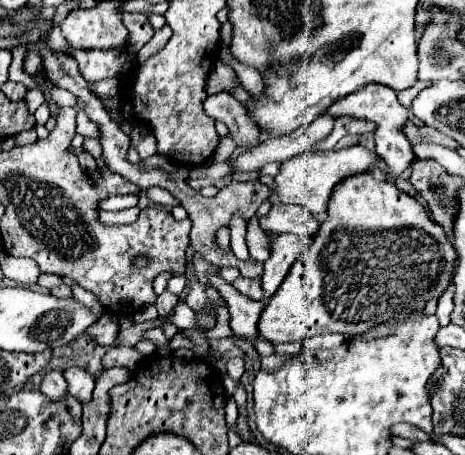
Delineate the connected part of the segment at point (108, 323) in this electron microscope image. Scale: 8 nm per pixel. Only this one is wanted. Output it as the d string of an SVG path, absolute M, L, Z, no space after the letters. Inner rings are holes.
M104 313L96 321L96 325L86 329L86 335L88 335L88 339L92 339L98 345L110 345L118 335L118 323L116 323L116 319L112 315Z

